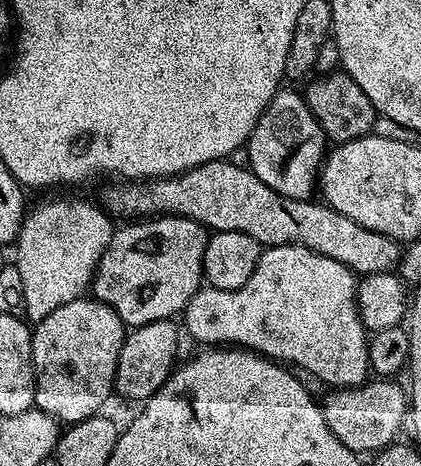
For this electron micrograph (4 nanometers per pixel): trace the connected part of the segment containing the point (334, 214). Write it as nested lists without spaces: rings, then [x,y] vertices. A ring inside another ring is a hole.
[[[224,159],[201,163],[192,169],[173,177],[156,177],[151,180],[123,179],[111,183],[103,193],[101,205],[112,218],[147,219],[152,215],[178,215],[188,217],[201,223],[209,231],[224,233],[225,231],[241,231],[241,235],[249,235],[259,241],[260,246],[272,245],[304,245],[321,255],[329,255],[329,259],[337,259],[337,263],[345,263],[356,275],[368,273],[389,273],[398,266],[401,260],[400,242],[394,241],[389,235],[381,235],[377,231],[369,231],[369,227],[361,227],[361,223],[353,223],[349,215],[341,215],[341,211],[332,209],[326,203],[318,200],[302,201],[283,197],[273,187],[261,183],[250,168],[242,164],[234,165],[234,160]]]

